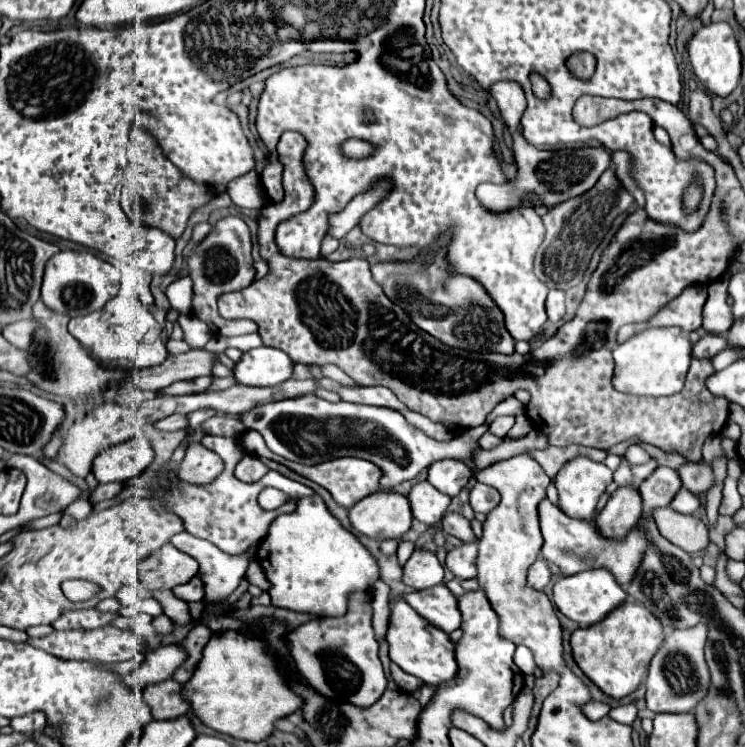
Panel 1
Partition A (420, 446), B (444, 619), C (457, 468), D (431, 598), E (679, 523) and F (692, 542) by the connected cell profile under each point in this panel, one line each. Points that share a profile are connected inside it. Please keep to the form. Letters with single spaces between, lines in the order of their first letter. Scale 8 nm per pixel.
A
B D
C
E F

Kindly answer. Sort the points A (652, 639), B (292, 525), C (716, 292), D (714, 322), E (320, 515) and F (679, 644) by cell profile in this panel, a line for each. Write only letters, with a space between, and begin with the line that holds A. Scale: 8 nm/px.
A
B E
C D
F

